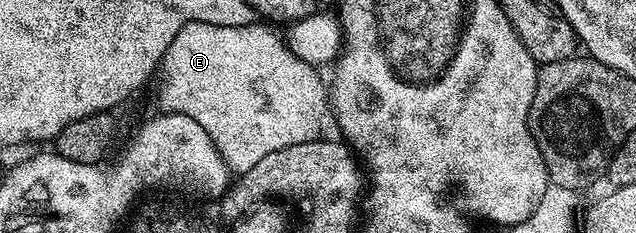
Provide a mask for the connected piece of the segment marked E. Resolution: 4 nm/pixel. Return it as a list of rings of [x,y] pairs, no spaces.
[[[196,21],[185,23],[185,27],[177,31],[177,39],[169,43],[161,62],[164,77],[158,108],[165,113],[187,115],[201,123],[205,135],[209,135],[231,171],[253,167],[257,159],[265,159],[269,151],[281,151],[281,147],[293,147],[293,143],[320,140],[323,113],[325,117],[329,109],[329,95],[324,78],[323,81],[319,78],[320,70],[305,63],[305,59],[297,59],[286,40],[270,28],[274,29],[267,23],[243,27],[221,27]]]

